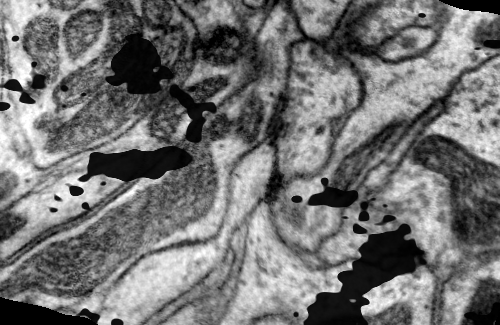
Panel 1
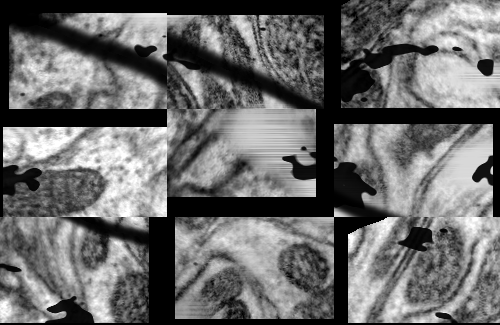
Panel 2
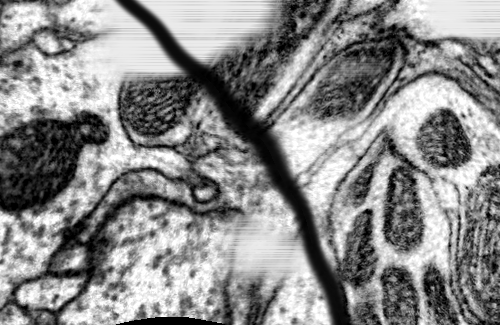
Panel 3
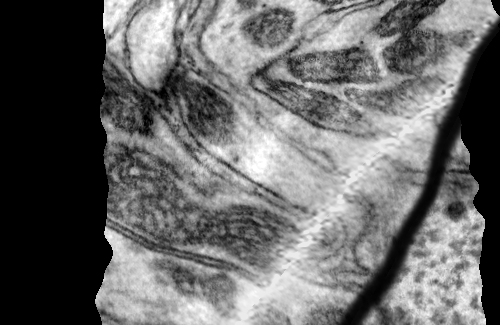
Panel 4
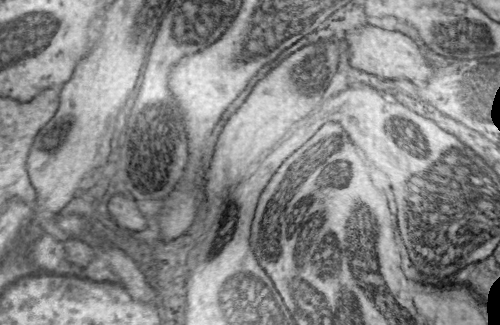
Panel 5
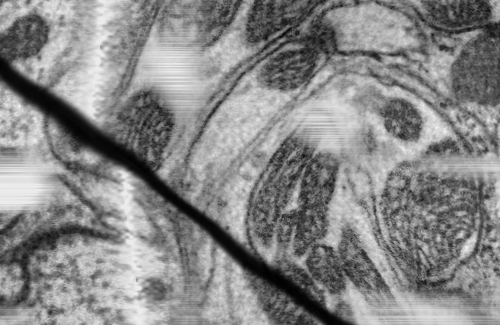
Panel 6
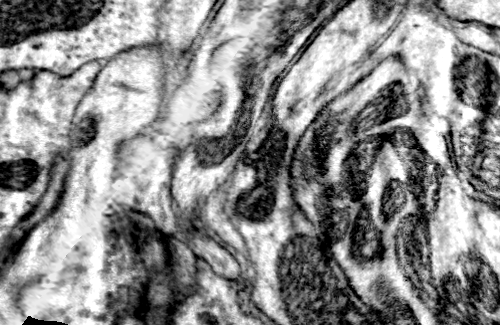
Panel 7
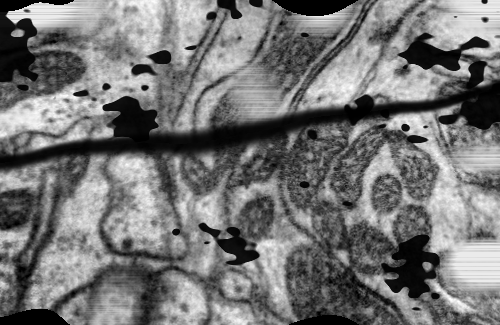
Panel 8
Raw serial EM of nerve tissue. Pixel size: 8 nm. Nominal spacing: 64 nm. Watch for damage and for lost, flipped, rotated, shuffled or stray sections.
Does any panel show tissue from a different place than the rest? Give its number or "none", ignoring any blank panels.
none

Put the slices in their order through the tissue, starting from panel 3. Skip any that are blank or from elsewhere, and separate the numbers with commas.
3, 4, 6, 5, 2, 7, 8, 1

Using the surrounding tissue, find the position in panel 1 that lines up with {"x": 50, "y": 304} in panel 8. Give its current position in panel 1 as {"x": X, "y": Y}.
{"x": 433, "y": 62}

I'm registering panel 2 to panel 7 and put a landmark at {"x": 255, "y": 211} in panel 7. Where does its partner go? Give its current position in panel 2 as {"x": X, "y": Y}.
{"x": 93, "y": 259}

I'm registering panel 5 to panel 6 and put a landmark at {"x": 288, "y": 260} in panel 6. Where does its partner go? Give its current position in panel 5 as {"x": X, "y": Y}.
{"x": 291, "y": 261}

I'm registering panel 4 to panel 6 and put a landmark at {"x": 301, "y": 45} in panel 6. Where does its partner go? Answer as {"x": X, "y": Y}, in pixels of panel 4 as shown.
{"x": 174, "y": 92}

